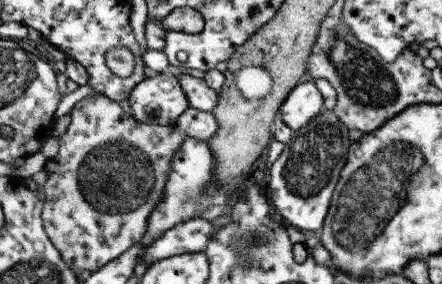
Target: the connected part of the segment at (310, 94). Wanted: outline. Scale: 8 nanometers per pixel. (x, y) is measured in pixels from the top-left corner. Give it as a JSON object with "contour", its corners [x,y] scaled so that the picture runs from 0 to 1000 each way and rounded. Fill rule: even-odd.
{"contour":[[[708,285],[676,289],[647,338],[629,380],[627,412],[649,451],[674,458],[724,398],[731,363],[719,306],[722,296]]]}

